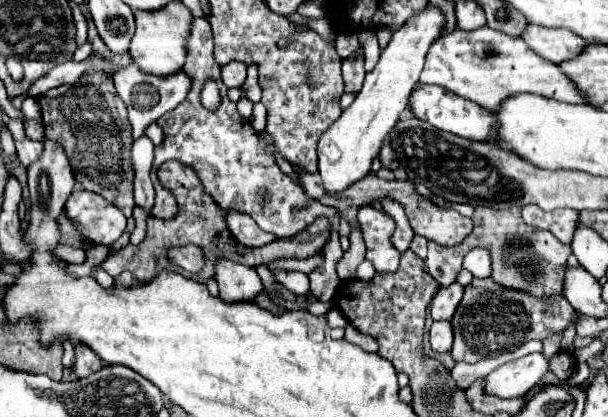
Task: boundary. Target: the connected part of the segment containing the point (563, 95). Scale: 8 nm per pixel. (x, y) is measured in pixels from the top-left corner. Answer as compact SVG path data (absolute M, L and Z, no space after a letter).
M488 26L470 32L454 28L452 32L440 36L430 46L420 82L438 84L490 112L494 112L504 98L520 92L532 92L570 104L588 104L574 84L562 74L562 70L556 68L556 64L538 58L520 38L512 38Z

